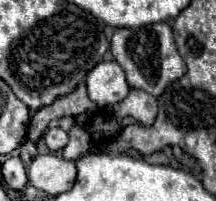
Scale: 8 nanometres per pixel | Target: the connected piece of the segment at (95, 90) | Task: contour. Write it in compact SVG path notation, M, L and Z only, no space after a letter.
M101 60L101 64L95 64L93 70L89 70L89 76L85 82L87 82L89 100L103 108L121 102L131 90L127 86L125 72L115 60L111 62Z

